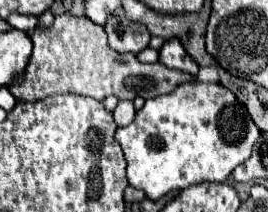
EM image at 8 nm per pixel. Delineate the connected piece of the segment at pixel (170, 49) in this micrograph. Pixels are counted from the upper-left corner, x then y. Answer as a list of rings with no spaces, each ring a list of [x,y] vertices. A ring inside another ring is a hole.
[[[177,37],[165,41],[165,45],[159,51],[159,63],[163,63],[169,69],[187,71],[191,75],[197,75],[197,71],[199,71],[197,63],[187,55],[187,51],[183,49],[183,45],[181,45],[181,41]]]

